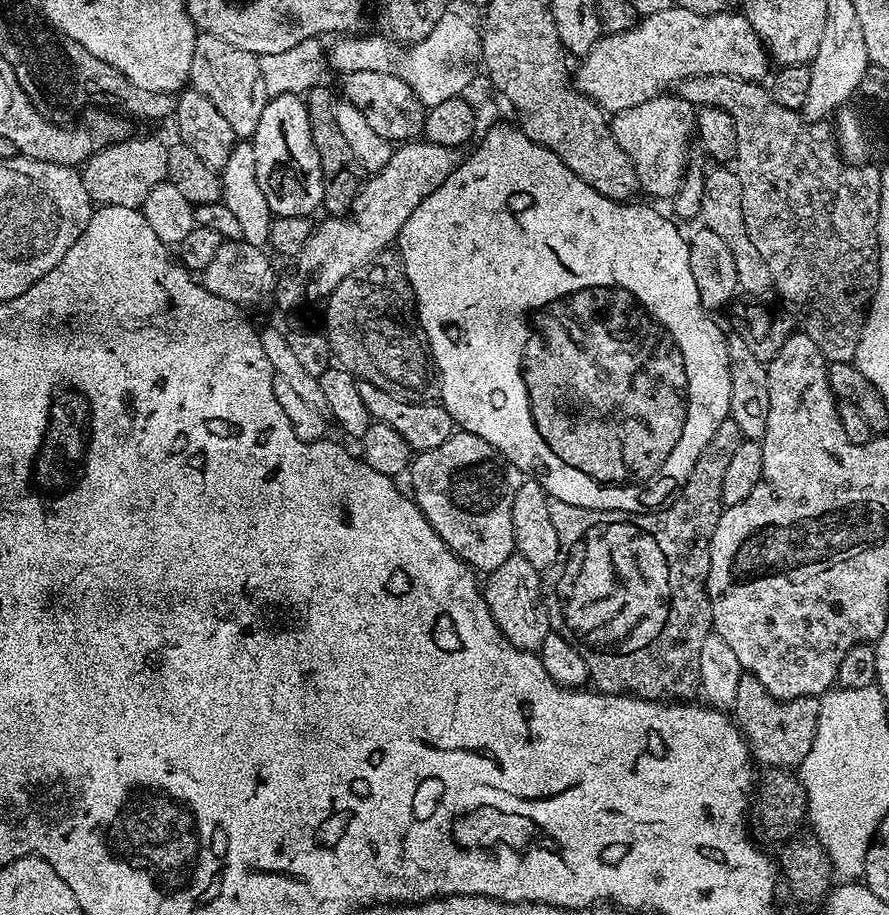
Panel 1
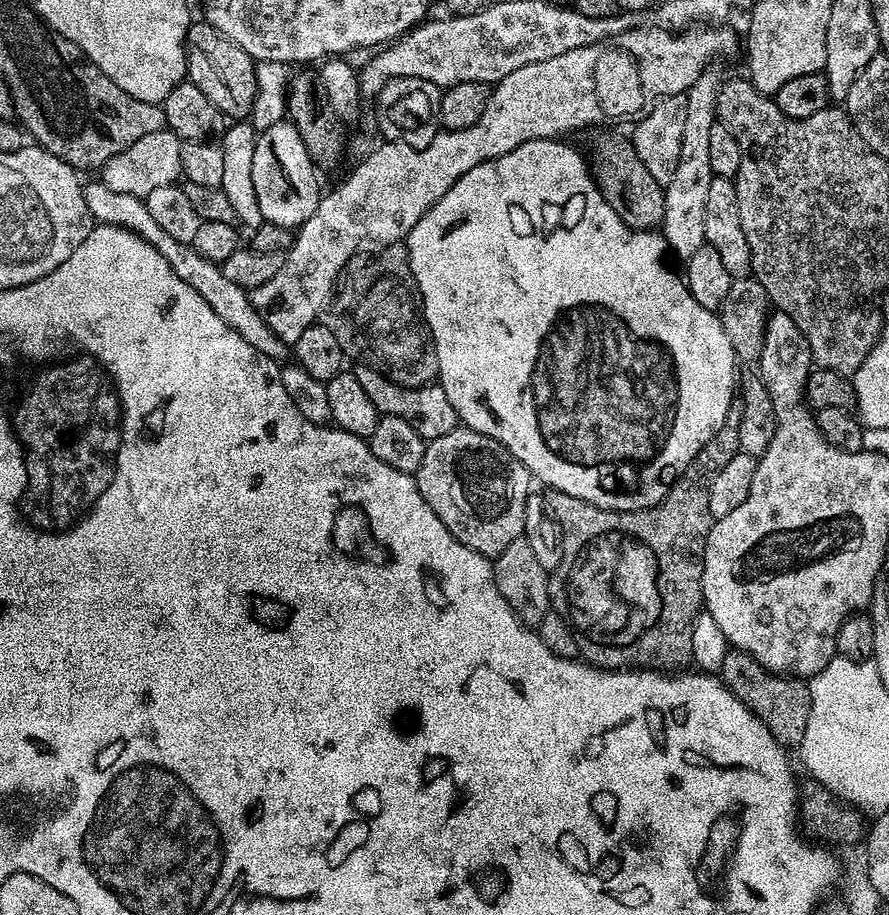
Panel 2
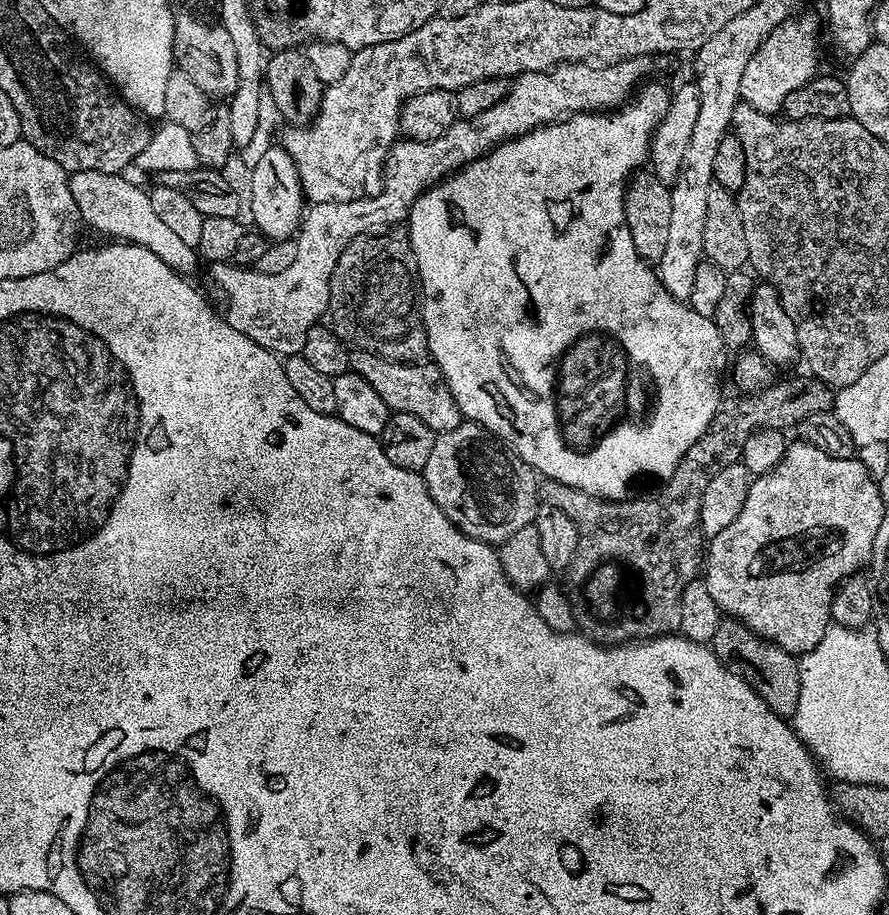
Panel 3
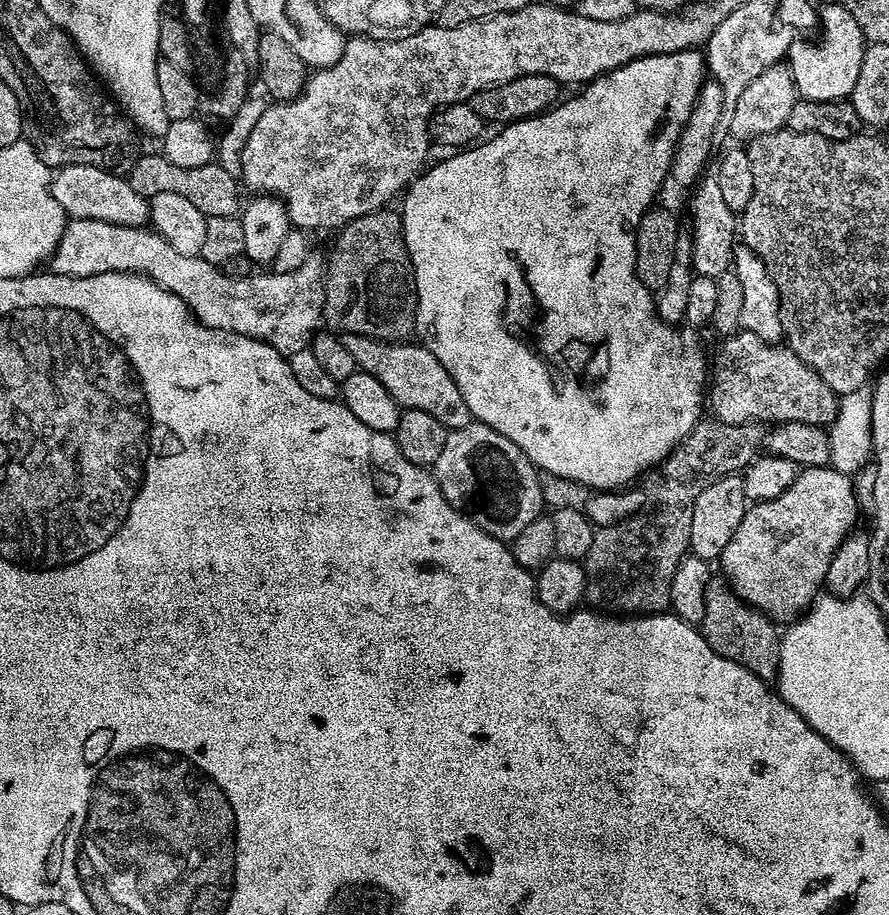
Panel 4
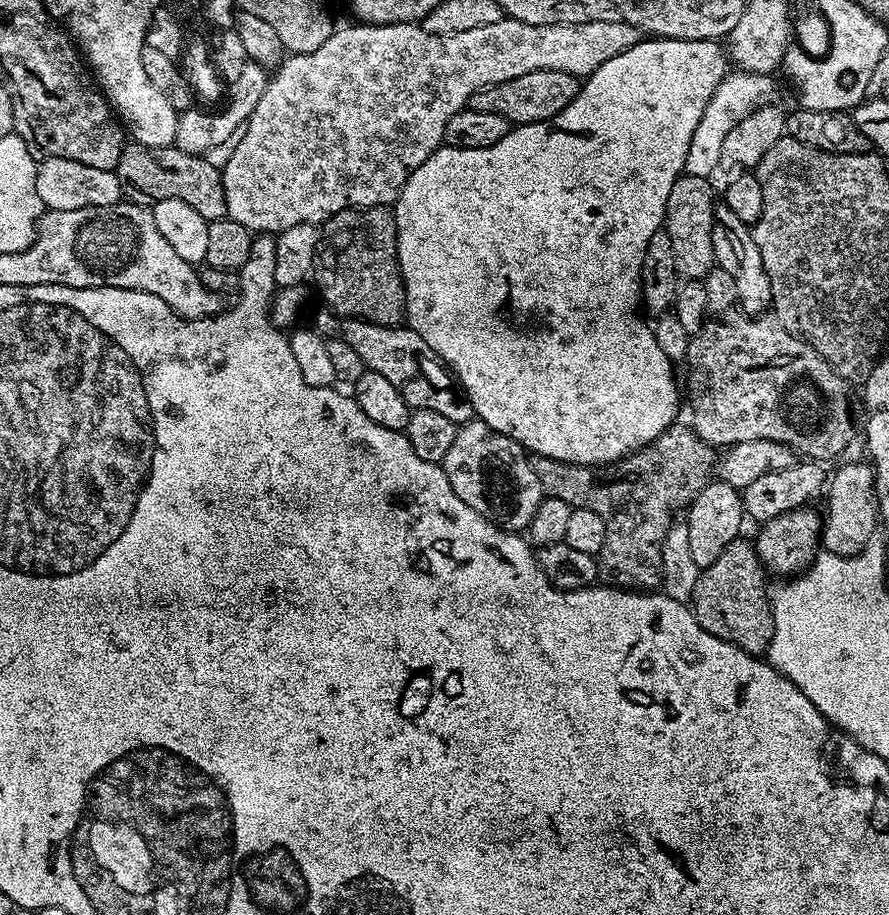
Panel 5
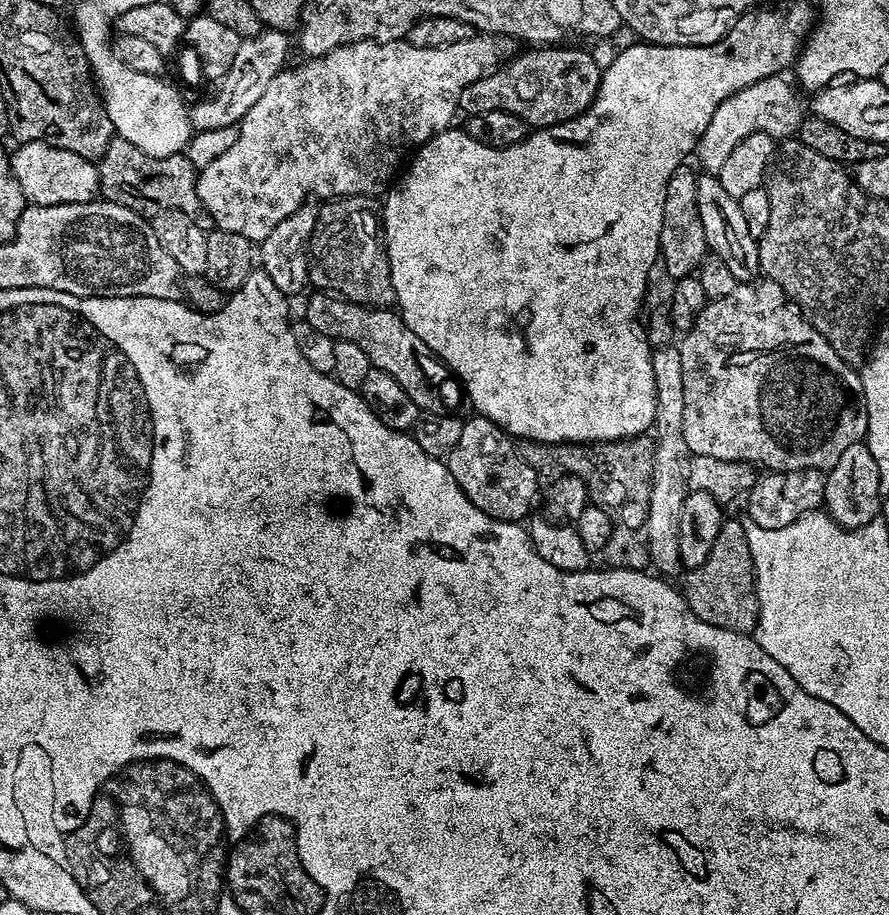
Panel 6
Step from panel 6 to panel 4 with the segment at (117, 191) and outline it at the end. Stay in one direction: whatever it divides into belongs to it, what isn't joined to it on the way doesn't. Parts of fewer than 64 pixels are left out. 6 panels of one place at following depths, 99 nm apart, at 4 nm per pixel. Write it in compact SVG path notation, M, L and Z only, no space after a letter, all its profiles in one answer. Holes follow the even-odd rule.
M163 154L143 156L141 155L130 168L130 183L134 190L138 190L138 194L146 198L151 198L154 194L182 194L182 198L190 198L190 202L194 202L194 206L198 206L198 210L202 210L206 217L236 216L241 211L241 185L237 177L228 173L221 164L213 162L206 166L187 168L176 166Z

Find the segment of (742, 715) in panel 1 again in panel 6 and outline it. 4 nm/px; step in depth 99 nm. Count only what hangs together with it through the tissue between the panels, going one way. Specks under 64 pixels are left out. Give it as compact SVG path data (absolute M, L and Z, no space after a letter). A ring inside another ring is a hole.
M725 519L714 542L714 550L710 550L710 558L687 575L682 595L699 620L735 632L751 633L755 629L760 603L756 600L756 573L752 571L750 542L741 521Z

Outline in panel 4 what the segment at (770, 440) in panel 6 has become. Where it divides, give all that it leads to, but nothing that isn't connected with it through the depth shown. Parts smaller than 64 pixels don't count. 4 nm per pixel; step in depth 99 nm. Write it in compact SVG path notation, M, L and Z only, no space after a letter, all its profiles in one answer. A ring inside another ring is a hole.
M739 331L719 341L720 349L710 360L710 412L715 419L727 424L751 424L763 422L768 426L806 422L821 426L831 425L840 409L840 401L834 390L798 358L783 343L767 344L753 332Z

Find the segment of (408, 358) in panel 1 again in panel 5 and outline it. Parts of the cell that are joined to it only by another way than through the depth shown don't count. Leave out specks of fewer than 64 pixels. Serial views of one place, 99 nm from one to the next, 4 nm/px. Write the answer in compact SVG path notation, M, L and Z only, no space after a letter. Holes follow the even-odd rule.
M391 207L347 208L324 221L320 228L320 241L311 279L331 311L339 316L352 316L355 320L369 320L375 324L400 326L406 320L406 294L404 279L400 273L400 260L396 249L396 218Z

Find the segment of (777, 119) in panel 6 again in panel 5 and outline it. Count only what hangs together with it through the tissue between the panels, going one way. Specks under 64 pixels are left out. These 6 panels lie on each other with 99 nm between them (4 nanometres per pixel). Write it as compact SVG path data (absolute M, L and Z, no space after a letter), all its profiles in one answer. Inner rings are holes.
M739 70L729 71L727 76L722 78L718 90L706 102L706 110L702 110L702 118L698 121L698 127L694 130L694 138L690 138L690 150L686 150L686 162L684 172L689 176L711 177L715 168L721 167L722 142L726 134L746 118L746 114L755 112L758 105L772 92L771 75L763 76L753 72L742 72ZM764 96L764 97L763 97Z

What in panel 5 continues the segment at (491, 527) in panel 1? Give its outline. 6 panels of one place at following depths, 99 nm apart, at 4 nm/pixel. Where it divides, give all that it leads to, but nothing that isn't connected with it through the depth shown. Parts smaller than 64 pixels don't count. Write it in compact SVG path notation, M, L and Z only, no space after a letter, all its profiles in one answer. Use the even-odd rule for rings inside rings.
M473 418L457 427L454 443L442 467L450 486L454 486L454 494L458 494L470 510L478 510L482 518L508 532L520 532L527 529L545 497L538 474L534 474L528 458L529 453L521 444Z

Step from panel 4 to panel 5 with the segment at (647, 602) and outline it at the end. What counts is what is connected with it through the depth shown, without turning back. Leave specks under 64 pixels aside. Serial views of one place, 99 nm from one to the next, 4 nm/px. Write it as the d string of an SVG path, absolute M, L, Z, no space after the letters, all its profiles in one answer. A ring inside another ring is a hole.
M680 422L673 424L658 438L654 438L654 442L622 457L614 464L603 466L567 464L554 458L529 455L528 461L534 474L538 474L538 482L545 496L562 498L562 502L571 504L573 508L594 510L594 514L598 514L602 522L606 522L606 542L598 557L598 572L603 579L604 576L608 579L605 581L609 585L629 590L652 590L660 584L662 570L660 547L666 538L668 527L674 522L672 511L691 504L692 499L714 479L714 469L718 464L717 449L704 441L691 426L684 425L683 428L682 424Z

